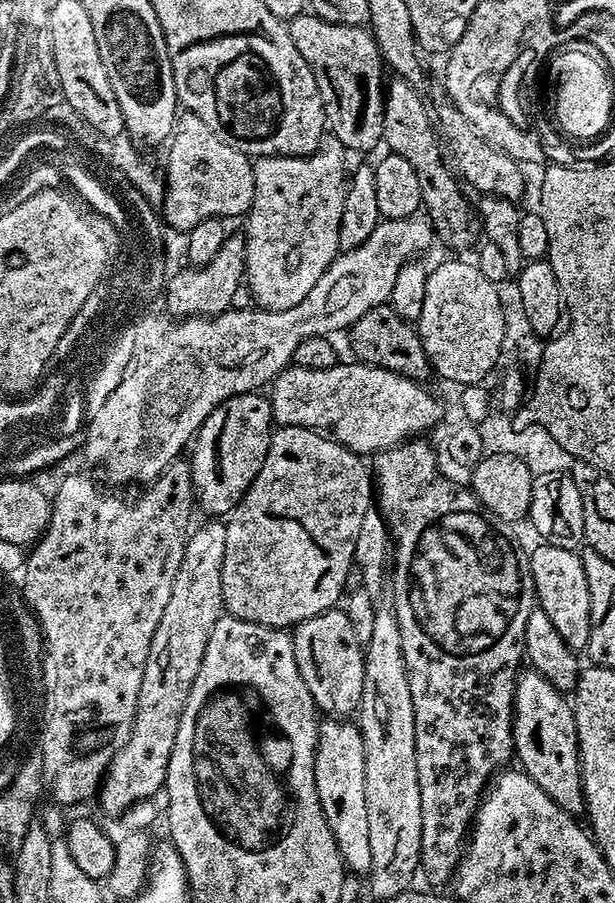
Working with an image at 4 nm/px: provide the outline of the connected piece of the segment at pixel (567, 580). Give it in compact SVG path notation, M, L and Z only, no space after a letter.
M541 543L539 547L530 556L539 611L548 615L547 623L573 653L587 653L592 642L592 595L583 559L576 552L562 550L553 544Z

